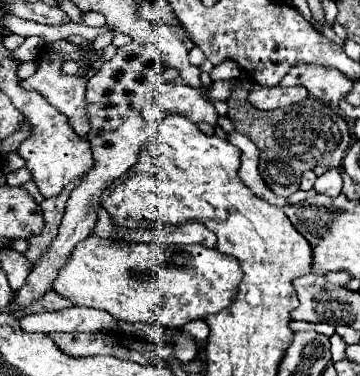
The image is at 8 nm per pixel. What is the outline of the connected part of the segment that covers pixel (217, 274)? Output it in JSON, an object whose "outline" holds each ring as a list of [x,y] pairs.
{"outline":[[[88,236],[74,250],[66,266],[60,270],[52,288],[72,300],[76,306],[96,308],[112,314],[124,322],[162,324],[166,328],[182,328],[192,320],[202,320],[210,314],[218,314],[228,304],[234,304],[238,284],[242,280],[242,268],[232,258],[214,248],[202,244],[176,246],[176,244],[124,244],[98,236]]]}

